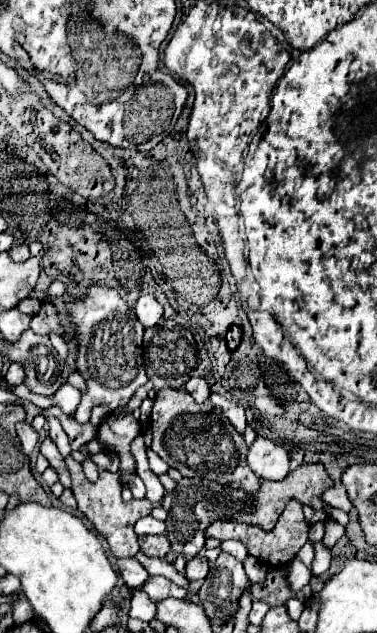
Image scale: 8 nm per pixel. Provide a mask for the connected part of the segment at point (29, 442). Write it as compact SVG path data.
M26 422L16 424L16 428L18 428L18 432L20 432L20 442L22 442L24 452L30 454L30 452L34 450L36 442L38 442L38 434L36 434L36 432L30 428L30 424L26 424Z

